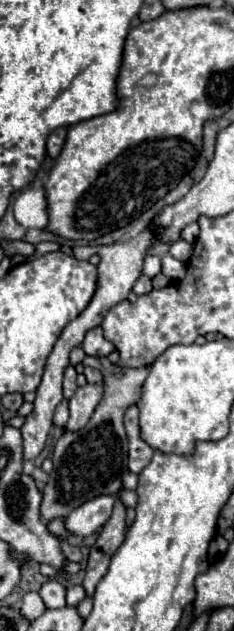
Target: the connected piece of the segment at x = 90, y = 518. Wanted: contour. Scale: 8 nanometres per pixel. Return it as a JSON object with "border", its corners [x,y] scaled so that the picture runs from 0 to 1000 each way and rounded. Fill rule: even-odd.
{"border":[[[427,784],[350,797],[291,816],[282,842],[325,851],[402,848],[470,823],[479,803],[487,803],[487,788],[470,784]]]}

